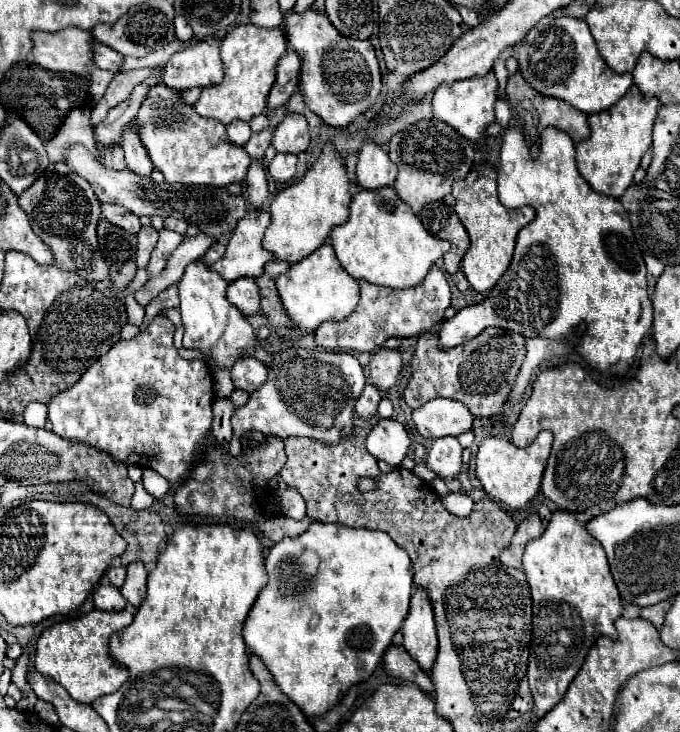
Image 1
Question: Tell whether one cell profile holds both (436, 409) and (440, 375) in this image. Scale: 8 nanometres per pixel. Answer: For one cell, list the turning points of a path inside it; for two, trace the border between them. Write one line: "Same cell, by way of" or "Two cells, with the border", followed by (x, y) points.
Two cells, with the border (412, 409), (420, 408), (423, 404), (435, 398), (443, 397), (462, 402), (477, 418)

